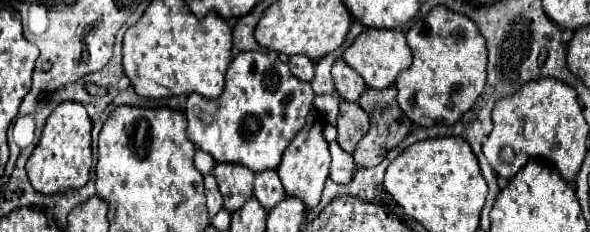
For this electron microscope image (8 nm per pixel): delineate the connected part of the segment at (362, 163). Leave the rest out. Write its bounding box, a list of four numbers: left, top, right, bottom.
[354,86,412,168]

